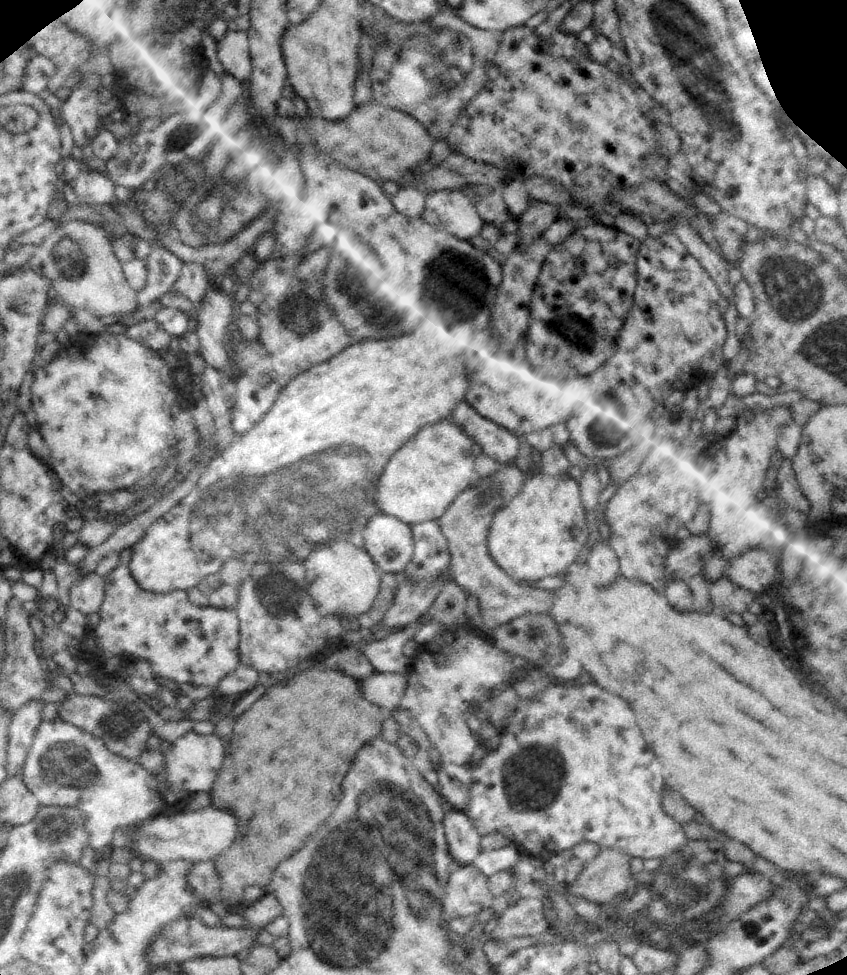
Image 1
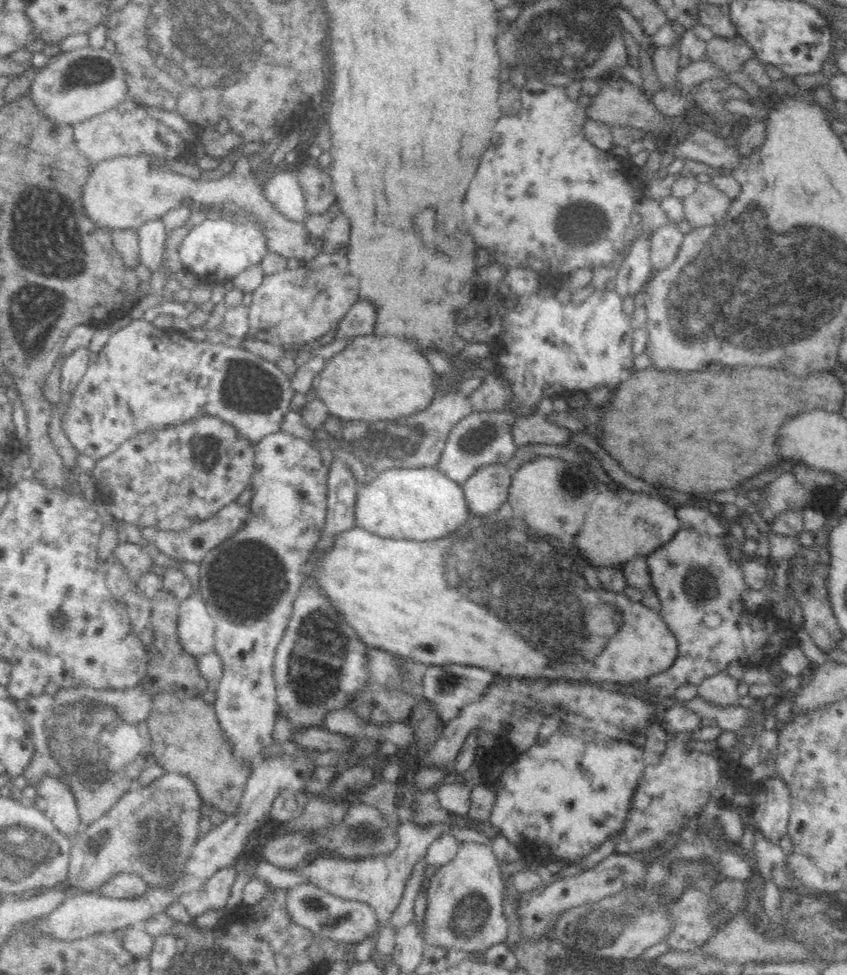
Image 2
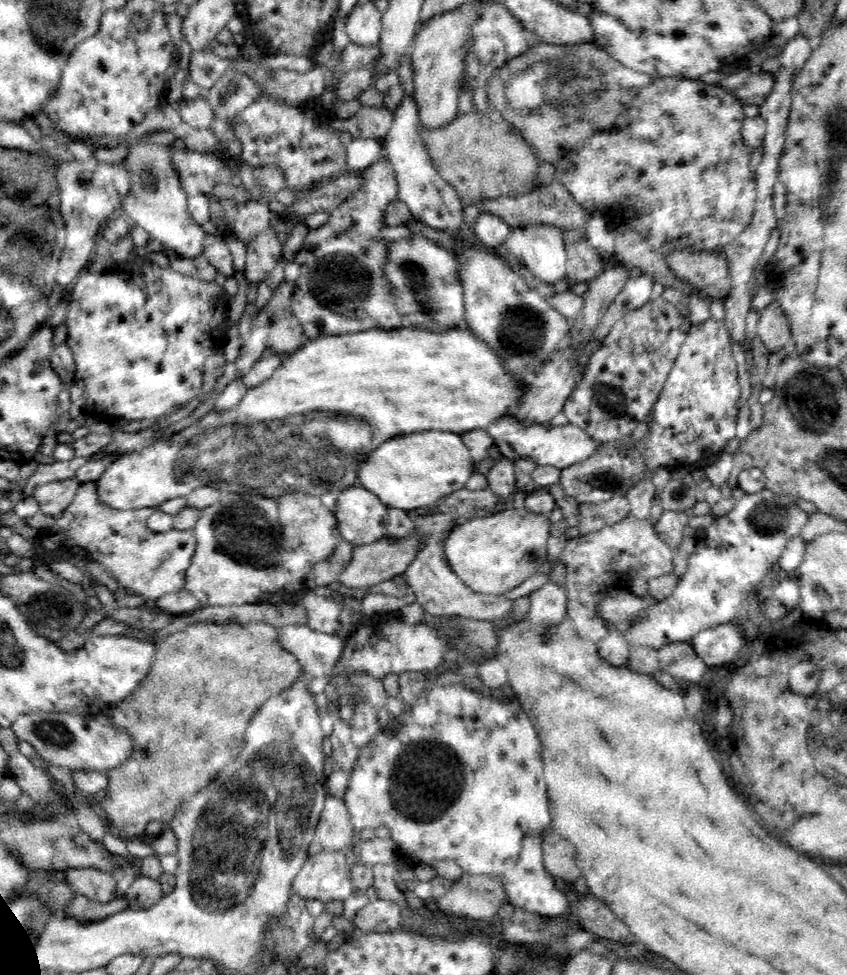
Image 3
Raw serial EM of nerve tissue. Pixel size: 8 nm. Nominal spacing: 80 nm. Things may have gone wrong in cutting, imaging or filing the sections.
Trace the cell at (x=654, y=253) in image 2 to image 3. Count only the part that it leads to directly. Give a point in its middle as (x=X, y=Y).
(x=335, y=829)

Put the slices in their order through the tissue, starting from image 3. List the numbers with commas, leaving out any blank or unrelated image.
3, 1, 2

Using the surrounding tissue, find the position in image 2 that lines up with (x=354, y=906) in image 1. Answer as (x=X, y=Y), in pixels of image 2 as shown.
(x=791, y=286)

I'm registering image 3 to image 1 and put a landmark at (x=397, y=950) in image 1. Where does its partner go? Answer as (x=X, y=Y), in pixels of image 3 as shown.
(x=257, y=914)

